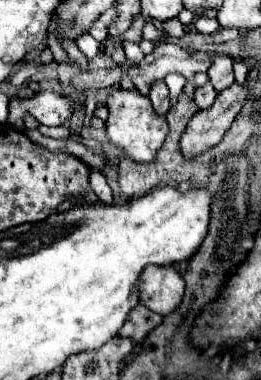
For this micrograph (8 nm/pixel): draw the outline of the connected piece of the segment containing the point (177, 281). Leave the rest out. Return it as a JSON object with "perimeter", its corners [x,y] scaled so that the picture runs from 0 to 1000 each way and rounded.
{"perimeter":[[[559,700],[529,737],[536,795],[598,826],[651,826],[697,795],[705,737],[667,700]]]}

